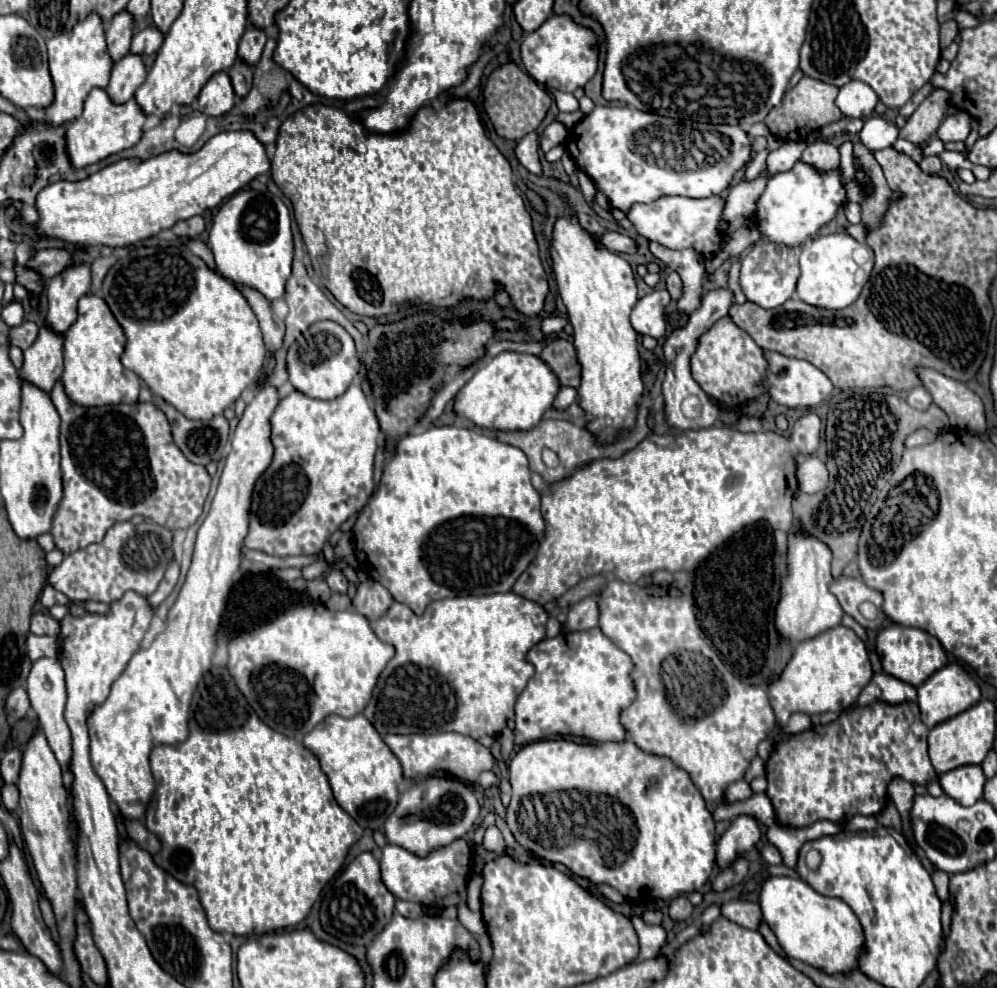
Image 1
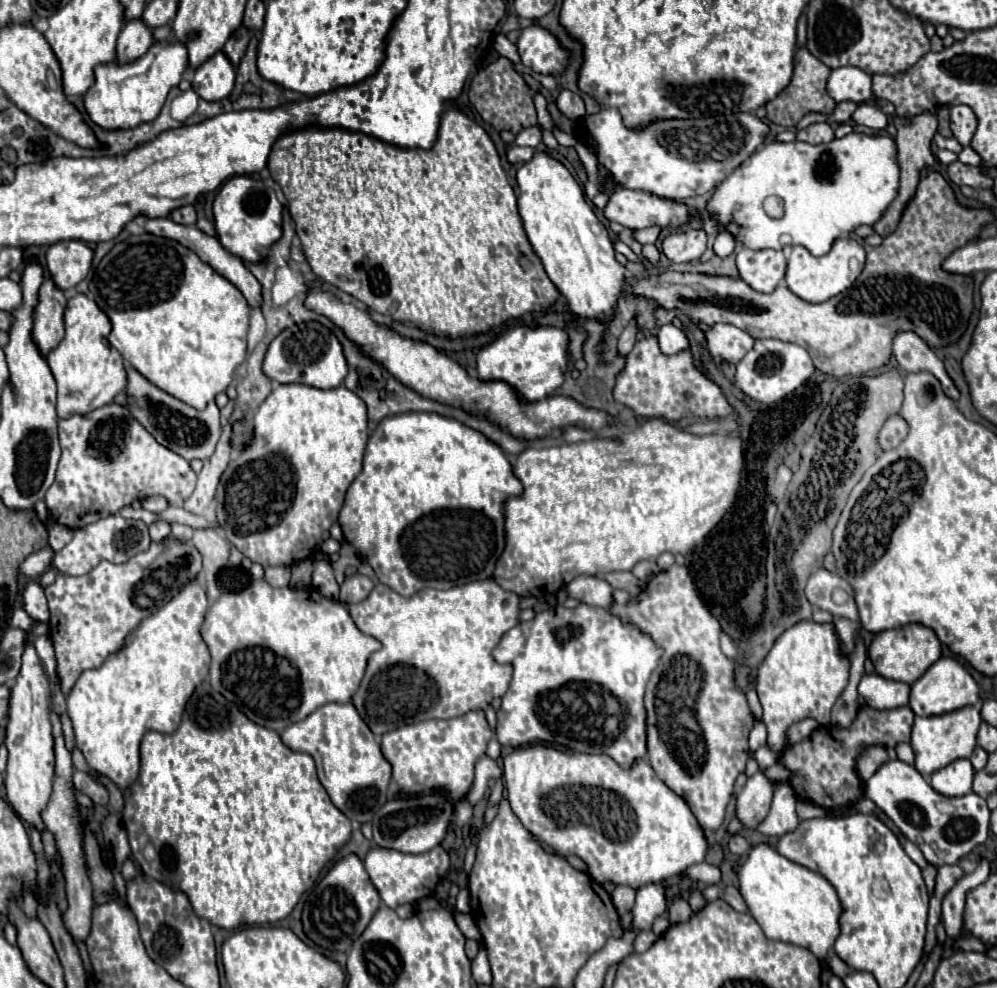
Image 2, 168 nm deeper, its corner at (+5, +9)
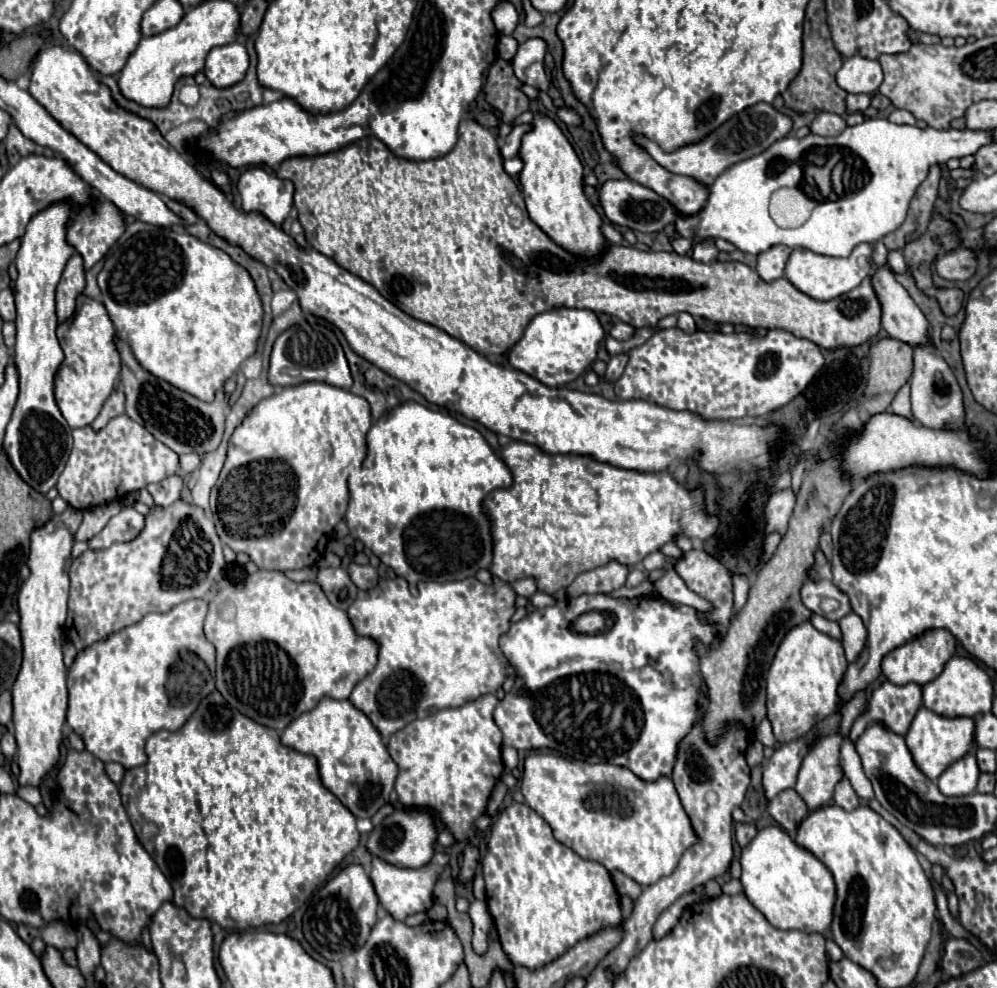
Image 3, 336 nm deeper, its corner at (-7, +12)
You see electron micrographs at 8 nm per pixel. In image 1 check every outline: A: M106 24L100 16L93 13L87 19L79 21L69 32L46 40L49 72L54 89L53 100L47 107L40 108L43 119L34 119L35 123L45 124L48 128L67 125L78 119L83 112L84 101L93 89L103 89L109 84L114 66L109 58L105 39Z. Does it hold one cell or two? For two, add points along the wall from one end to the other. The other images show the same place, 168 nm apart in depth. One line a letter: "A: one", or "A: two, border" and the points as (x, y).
A: one

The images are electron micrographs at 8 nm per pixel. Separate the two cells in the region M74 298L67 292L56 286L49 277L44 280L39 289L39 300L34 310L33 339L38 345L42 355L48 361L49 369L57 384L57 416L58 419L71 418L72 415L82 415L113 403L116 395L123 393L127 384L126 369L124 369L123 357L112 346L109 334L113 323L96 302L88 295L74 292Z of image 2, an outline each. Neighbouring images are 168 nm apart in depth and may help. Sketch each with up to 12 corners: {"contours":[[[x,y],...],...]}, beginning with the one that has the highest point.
{"contours":[[[49,277],[39,289],[33,339],[43,356],[64,338],[68,294]],[[68,296],[46,357],[58,419],[113,403],[127,384],[113,323]]]}

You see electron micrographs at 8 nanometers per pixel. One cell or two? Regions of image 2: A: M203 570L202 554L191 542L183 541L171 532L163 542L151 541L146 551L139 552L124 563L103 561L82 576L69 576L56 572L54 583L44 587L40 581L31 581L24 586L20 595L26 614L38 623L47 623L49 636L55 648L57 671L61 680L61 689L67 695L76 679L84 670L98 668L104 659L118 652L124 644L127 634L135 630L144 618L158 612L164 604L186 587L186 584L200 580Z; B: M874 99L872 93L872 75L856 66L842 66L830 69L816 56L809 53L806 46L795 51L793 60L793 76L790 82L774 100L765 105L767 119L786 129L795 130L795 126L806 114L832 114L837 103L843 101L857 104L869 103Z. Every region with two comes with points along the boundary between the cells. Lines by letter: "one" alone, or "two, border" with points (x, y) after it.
A: two, border (45, 587), (44, 595), (49, 613), (48, 623)
B: two, border (831, 69), (826, 80), (825, 90), (837, 102)

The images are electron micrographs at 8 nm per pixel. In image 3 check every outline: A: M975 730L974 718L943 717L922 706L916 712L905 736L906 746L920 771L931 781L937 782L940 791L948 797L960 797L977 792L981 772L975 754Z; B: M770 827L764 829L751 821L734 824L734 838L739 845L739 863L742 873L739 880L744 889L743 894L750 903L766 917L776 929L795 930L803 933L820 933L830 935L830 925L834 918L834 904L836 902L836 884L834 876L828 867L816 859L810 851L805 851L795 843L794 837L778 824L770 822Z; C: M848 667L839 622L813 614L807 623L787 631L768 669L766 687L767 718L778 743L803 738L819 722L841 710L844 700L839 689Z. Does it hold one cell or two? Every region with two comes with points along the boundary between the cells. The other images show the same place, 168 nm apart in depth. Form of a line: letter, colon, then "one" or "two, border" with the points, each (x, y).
A: two, border (974, 752), (970, 751), (952, 762), (937, 777), (937, 781)
B: two, border (758, 827), (756, 834), (751, 840), (739, 849)
C: two, border (809, 621), (822, 632), (840, 640)

